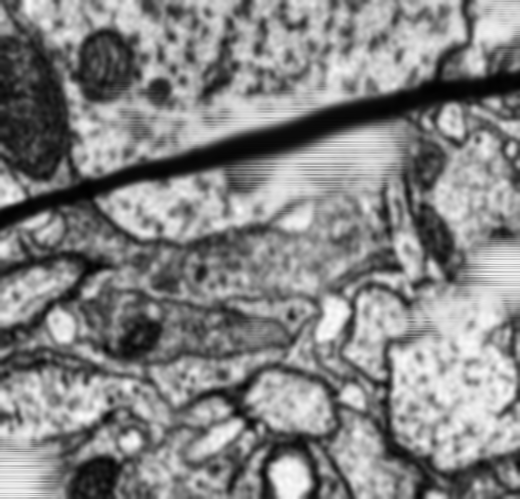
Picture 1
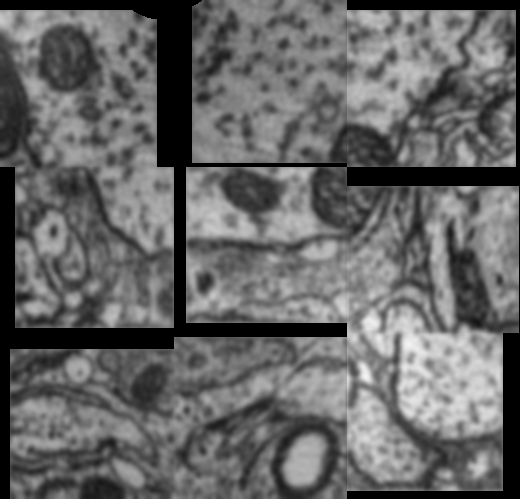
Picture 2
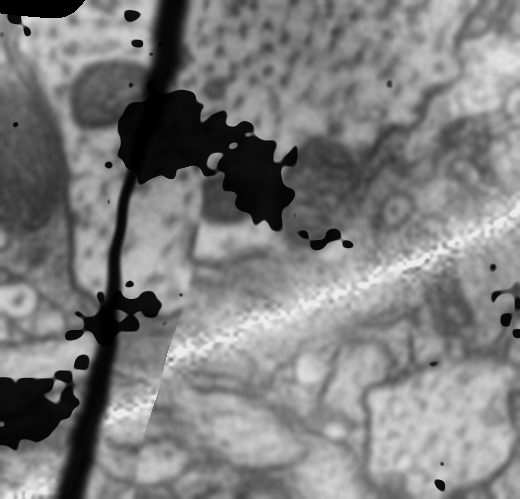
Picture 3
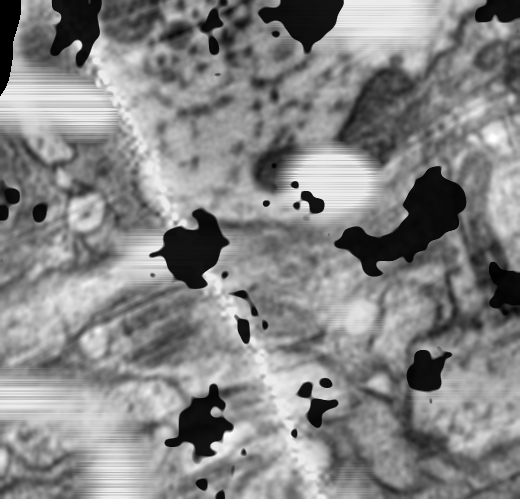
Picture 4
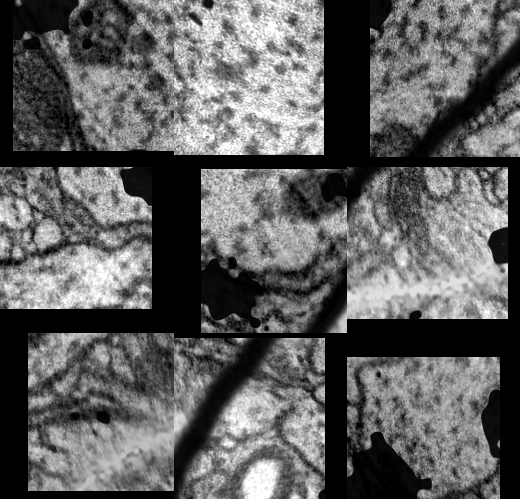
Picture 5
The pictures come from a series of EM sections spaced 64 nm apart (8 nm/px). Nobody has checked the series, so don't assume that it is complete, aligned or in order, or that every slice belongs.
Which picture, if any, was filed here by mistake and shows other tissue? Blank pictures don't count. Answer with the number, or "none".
none

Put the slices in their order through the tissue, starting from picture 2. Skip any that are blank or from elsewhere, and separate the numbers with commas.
2, 1, 4, 3, 5

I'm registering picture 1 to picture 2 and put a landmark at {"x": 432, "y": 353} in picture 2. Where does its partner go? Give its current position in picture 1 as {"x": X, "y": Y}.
{"x": 431, "y": 362}

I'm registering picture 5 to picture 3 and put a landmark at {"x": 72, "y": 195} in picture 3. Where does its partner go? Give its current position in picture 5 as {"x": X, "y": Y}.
{"x": 81, "y": 125}

